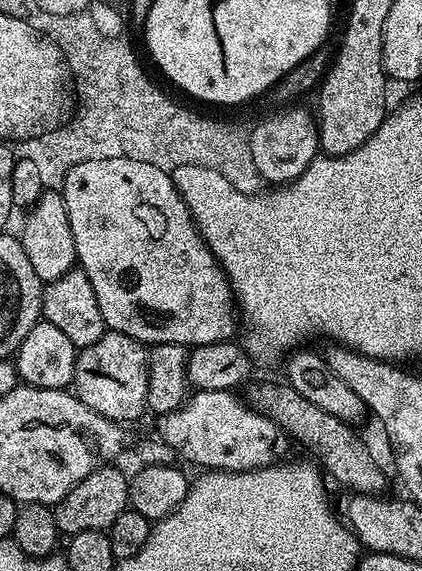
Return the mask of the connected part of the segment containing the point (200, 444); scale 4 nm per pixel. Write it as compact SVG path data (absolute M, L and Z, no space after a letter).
M199 391L189 394L183 405L170 413L159 416L155 420L155 434L170 449L176 451L181 460L200 467L196 469L211 469L214 471L253 471L259 467L271 467L277 462L276 442L282 437L282 431L276 422L260 415L255 409L249 407L239 394L229 391Z

